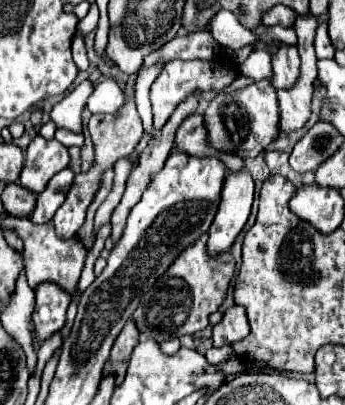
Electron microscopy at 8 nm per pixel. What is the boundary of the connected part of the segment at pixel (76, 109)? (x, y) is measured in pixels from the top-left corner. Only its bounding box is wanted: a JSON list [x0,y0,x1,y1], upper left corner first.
[50,80,94,132]

